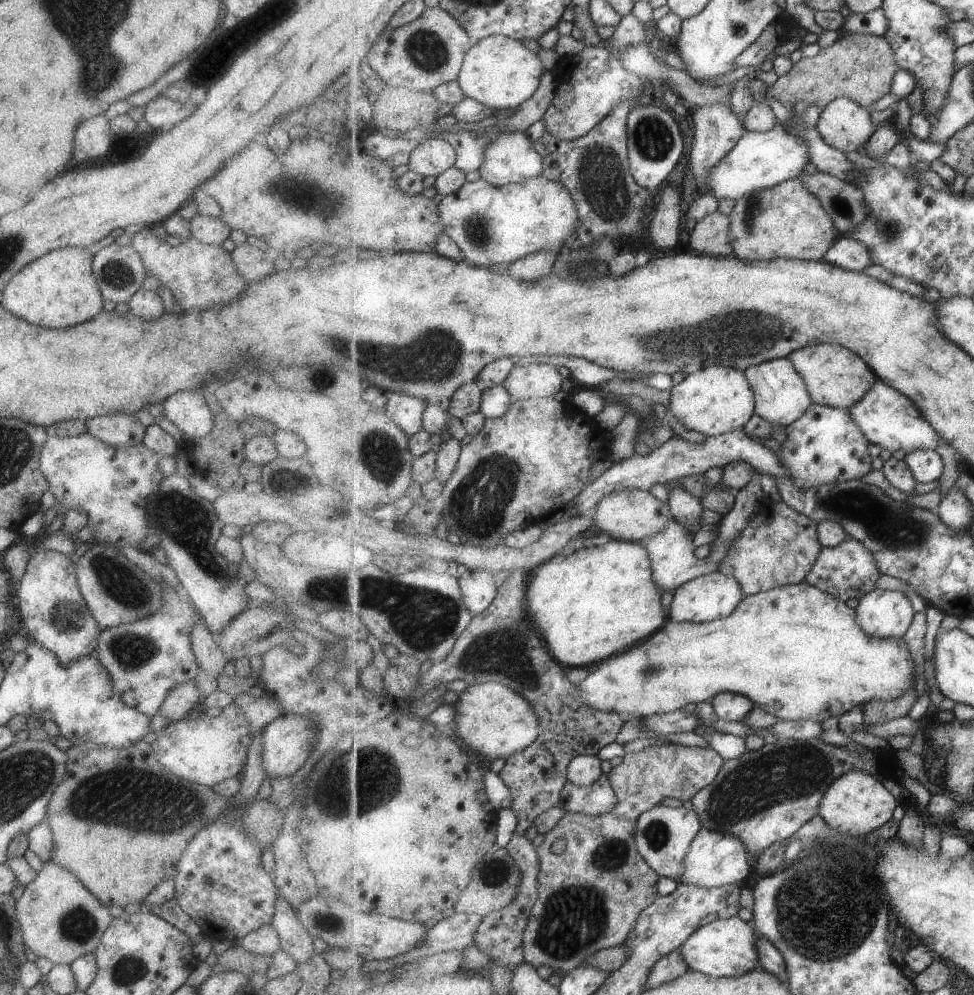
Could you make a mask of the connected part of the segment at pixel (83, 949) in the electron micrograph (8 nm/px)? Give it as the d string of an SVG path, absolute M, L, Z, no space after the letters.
M52 860L46 861L37 877L25 885L21 898L16 900L16 916L13 926L22 935L24 944L39 957L46 957L56 965L70 964L79 956L94 953L113 919L110 909L102 904L71 870Z

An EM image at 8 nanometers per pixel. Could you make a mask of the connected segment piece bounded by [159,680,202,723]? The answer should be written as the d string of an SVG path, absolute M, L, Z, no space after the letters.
M189 680L169 692L159 712L171 723L186 717L192 706L201 701L200 689L193 680Z

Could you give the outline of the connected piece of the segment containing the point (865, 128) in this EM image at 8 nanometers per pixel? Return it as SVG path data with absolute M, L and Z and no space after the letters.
M840 97L824 108L817 127L830 146L854 152L869 142L880 125L872 120L872 110L868 107Z

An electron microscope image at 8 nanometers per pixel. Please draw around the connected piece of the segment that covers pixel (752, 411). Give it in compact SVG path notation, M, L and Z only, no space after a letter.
M710 365L689 374L677 384L670 395L670 408L674 417L690 430L707 437L725 435L742 429L757 413L757 394L747 371L728 365Z

